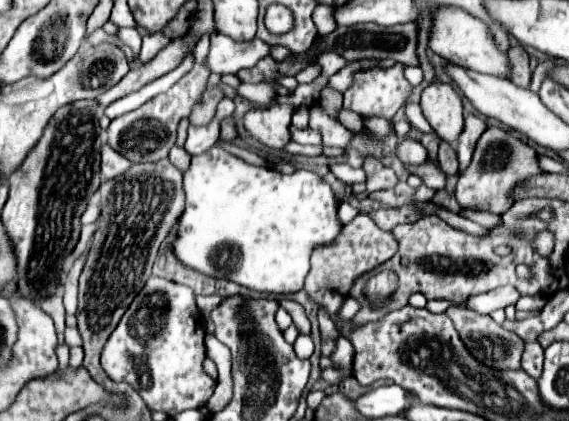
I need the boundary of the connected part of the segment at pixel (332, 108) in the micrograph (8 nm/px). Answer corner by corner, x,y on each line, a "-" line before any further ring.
326,85
326,87
324,87
324,95
320,97
318,103
322,105
322,109
326,111
328,117
332,117
332,119
338,121
338,113
340,113
340,109
342,109
342,95
340,95
338,91
334,91
334,89
330,89
330,87

